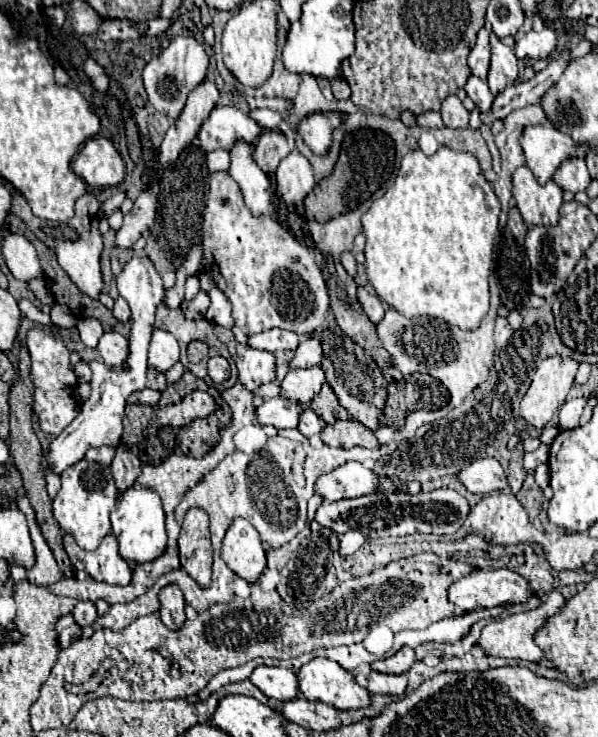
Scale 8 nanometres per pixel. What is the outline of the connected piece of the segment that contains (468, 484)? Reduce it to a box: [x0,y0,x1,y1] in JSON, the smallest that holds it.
[457,458,507,494]

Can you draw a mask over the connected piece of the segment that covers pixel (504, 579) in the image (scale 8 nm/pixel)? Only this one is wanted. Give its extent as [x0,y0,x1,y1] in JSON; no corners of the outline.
[449,570,531,612]

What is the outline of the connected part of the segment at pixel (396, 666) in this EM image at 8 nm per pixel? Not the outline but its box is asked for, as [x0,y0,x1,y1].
[371,646,415,674]

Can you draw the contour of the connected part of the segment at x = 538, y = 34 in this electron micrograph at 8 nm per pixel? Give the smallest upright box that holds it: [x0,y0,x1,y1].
[515,26,557,62]

